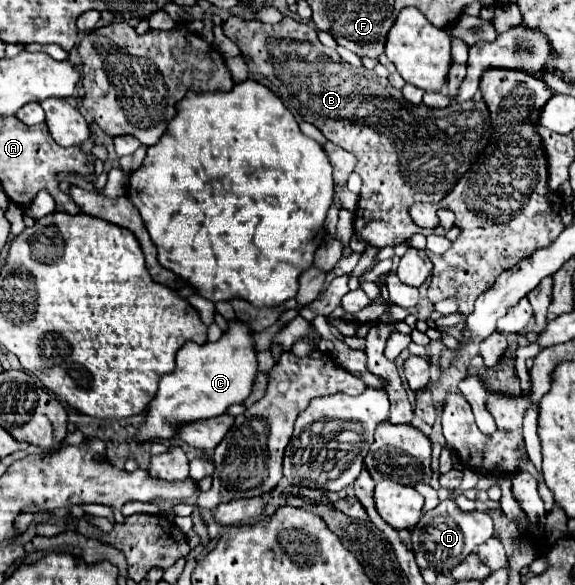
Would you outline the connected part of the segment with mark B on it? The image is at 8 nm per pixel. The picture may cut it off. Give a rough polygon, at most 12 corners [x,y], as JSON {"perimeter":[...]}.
{"perimeter":[[231,17],[251,75],[357,157],[355,233],[429,235],[477,161],[477,111],[429,109],[315,29]]}

